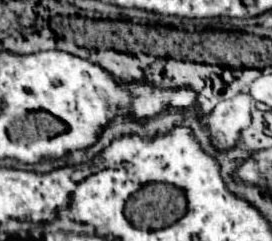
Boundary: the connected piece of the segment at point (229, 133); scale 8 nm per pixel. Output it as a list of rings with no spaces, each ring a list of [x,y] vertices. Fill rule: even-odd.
[[[245,93],[217,103],[215,111],[205,119],[213,135],[215,147],[229,149],[235,145],[239,131],[251,123],[251,109],[253,109],[253,99],[251,95]]]

